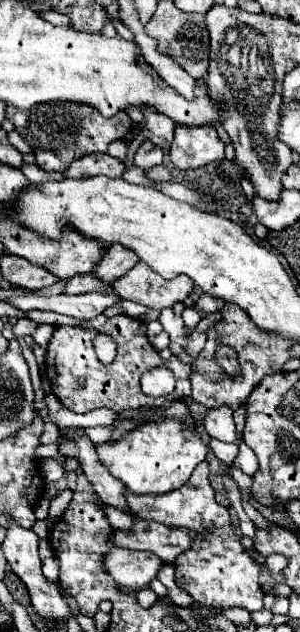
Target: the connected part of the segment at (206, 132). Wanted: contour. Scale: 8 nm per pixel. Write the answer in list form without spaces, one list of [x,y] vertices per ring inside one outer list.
[[[176,125],[170,159],[178,169],[196,169],[224,159],[224,143],[212,125]]]

